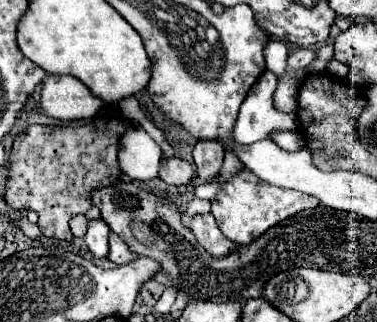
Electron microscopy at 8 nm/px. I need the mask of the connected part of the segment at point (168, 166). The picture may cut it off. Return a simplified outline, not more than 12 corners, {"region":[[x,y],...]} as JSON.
{"region":[[181,157],[161,159],[159,179],[185,185],[193,165]]}

